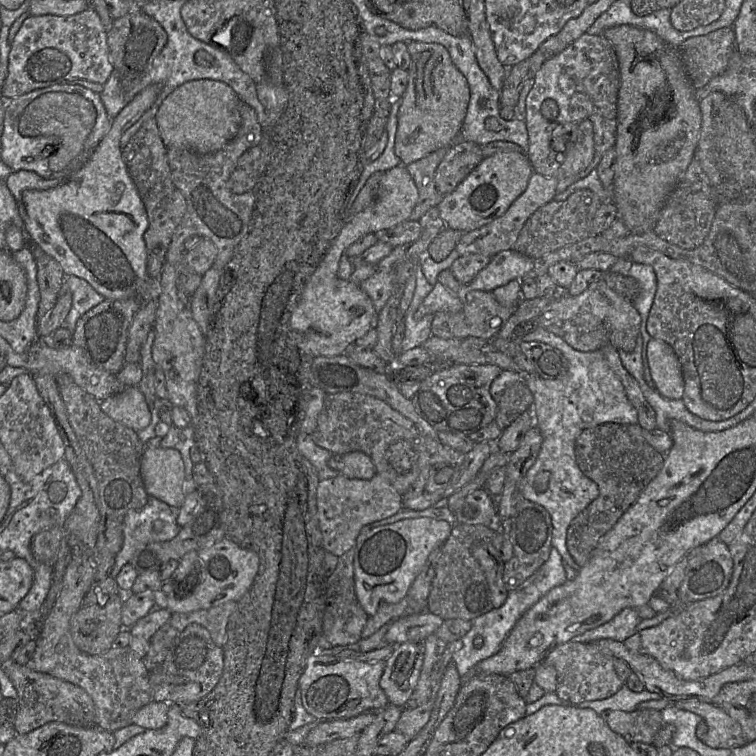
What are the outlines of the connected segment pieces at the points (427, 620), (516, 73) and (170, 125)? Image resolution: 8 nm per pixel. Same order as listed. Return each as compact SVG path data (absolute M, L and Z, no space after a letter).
M429 611L406 615L390 623L385 641L391 645L405 642L423 644L425 638L434 633L443 622L441 617Z
M538 48L530 57L509 68L504 86L500 91L501 107L516 107L524 84L527 80L535 77L546 61Z
M211 79L187 81L175 88L160 104L156 124L167 149L188 148L208 154L223 148L237 134L241 101L231 87Z

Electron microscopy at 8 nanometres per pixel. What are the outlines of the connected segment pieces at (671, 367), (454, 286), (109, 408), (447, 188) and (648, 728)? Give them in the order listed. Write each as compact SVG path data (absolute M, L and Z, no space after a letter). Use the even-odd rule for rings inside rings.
M651 338L647 357L656 391L668 399L681 399L684 392L683 371L673 348L662 340Z
M451 269L442 271L438 276L438 282L452 291L462 302L462 309L457 313L437 312L432 322L432 335L443 338L467 338L475 337L484 340L492 340L504 327L508 319L514 313L515 308L500 305L493 292L474 290L460 283L453 275Z
M138 386L126 387L99 402L108 416L135 431L146 428L151 422L149 406Z
M466 140L453 142L435 173L435 185L439 193L443 196L452 193L483 159L478 144Z
M635 709L632 712L605 710L600 716L612 731L623 738L645 744L652 744L664 725L661 712L653 709Z

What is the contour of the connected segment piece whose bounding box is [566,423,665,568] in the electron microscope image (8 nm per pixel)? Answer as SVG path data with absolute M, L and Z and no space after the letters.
M604 423L581 432L576 439L575 455L582 473L594 481L599 489L598 497L572 519L566 532L567 549L581 568L588 562L599 540L612 529L659 473L665 454L641 438L632 436L626 426Z

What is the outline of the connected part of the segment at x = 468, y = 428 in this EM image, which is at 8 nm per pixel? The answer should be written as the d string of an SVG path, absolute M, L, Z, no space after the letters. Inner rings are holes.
M454 364L421 381L412 398L418 415L437 432L446 431L468 437L495 422L497 402L492 398L490 387L503 370L495 365Z

